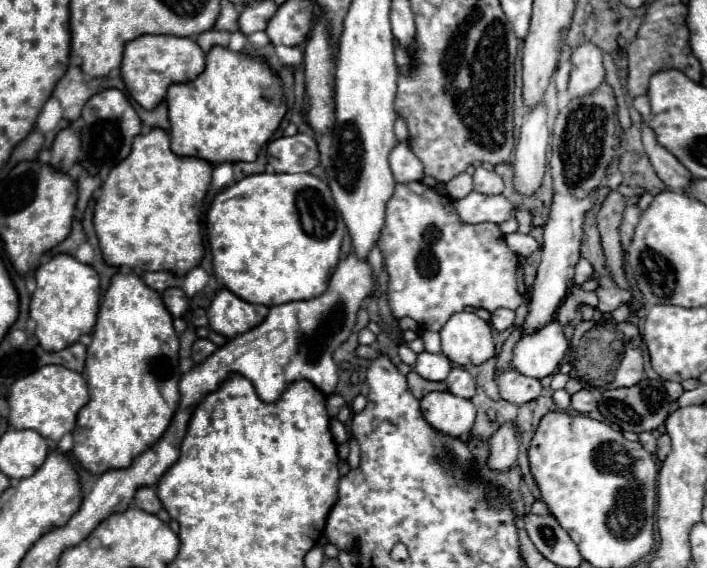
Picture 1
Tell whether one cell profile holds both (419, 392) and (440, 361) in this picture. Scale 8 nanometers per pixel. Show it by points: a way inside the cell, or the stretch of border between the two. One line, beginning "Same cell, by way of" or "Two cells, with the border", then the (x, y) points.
Two cells, with the border (413, 371), (416, 371), (420, 376), (422, 376), (422, 378), (425, 378), (426, 380), (445, 381)

